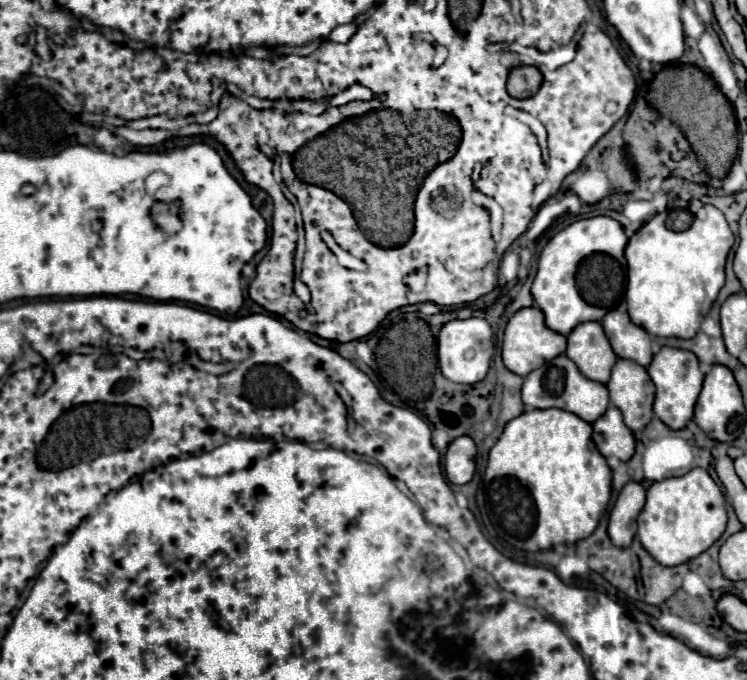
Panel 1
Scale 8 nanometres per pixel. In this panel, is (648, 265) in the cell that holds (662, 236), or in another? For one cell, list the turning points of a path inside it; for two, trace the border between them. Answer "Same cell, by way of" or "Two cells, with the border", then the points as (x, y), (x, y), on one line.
Same cell, by way of (653, 251)

